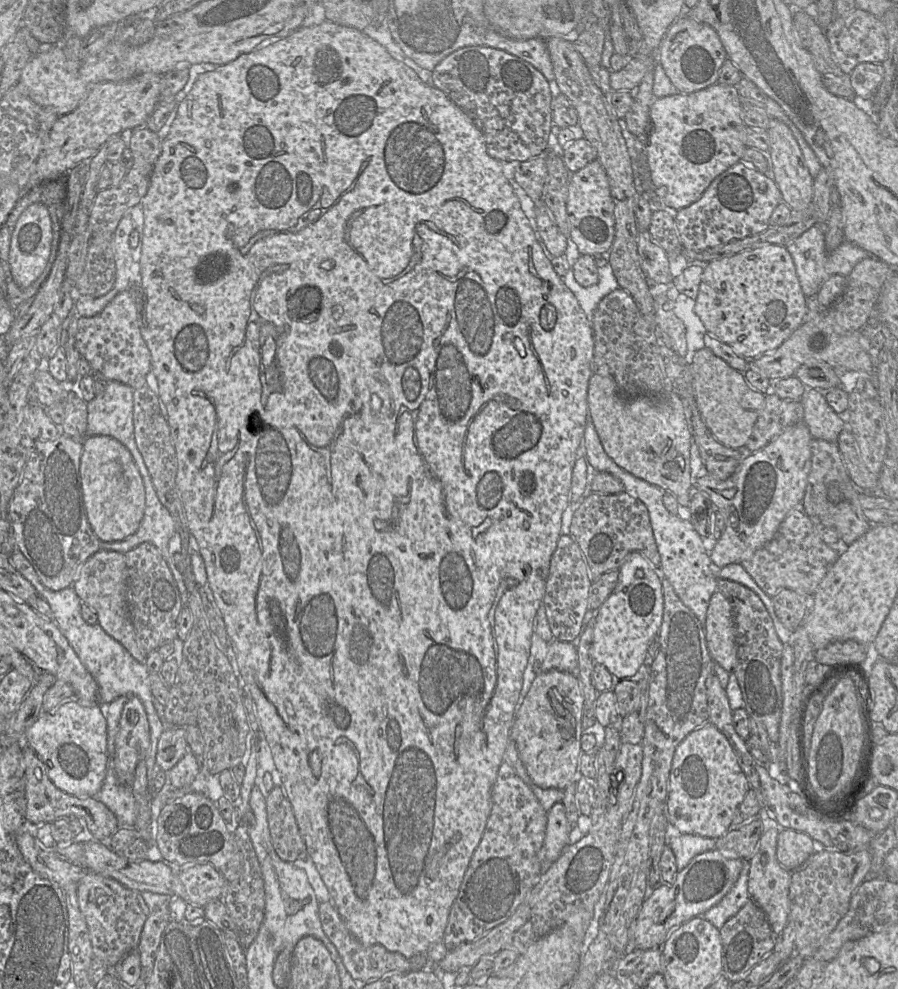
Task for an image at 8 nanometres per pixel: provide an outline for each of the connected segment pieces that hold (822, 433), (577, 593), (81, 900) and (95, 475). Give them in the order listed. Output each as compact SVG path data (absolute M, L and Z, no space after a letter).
M805 388L801 401L804 409L803 421L812 438L837 443L840 432L847 425L829 406L825 395L817 389Z
M561 534L551 557L543 605L553 638L576 644L583 631L583 618L588 610L591 586L585 557L571 534Z
M90 871L85 872L77 885L77 899L88 927L93 959L100 960L111 971L126 955L137 949L149 908L140 892Z
M109 436L84 438L79 475L87 519L94 534L103 542L121 541L133 535L144 516L145 489L128 449Z

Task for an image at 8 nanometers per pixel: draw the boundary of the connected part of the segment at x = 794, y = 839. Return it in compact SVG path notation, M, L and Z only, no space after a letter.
M781 829L777 840L776 857L782 867L794 871L814 854L813 839L803 832Z

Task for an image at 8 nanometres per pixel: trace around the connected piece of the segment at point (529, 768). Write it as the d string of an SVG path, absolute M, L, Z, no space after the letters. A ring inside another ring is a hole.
M558 670L539 672L516 713L511 739L531 780L543 789L564 790L579 775L580 739L585 704L576 676Z

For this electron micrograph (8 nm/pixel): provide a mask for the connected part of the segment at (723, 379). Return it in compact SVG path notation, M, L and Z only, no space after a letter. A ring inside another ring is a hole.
M706 347L694 354L691 367L697 407L706 426L724 446L745 450L753 426L764 409L764 394L749 386L744 373L730 367Z

